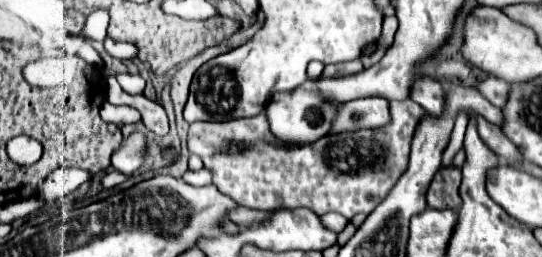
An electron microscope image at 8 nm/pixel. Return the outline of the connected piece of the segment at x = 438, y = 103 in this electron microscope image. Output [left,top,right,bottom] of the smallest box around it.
[412,75,444,115]

